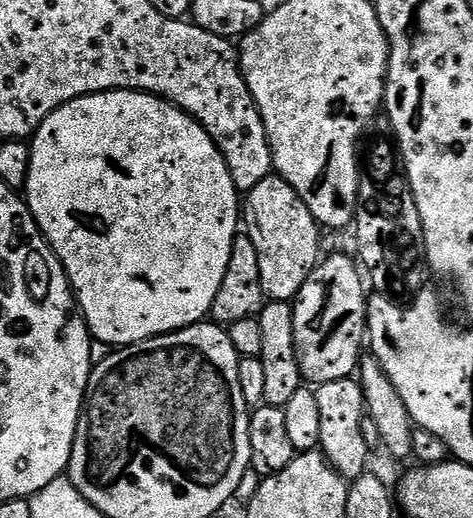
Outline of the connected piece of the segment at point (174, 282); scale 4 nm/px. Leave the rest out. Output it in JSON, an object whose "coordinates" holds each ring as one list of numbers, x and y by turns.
{"coordinates":[[101,91,95,95,85,95,79,99,68,101,63,107,52,112,40,124,38,130,34,132,29,149,30,168,28,169,28,177,24,188,26,206,29,207,32,217,38,222,38,228,42,230,43,237,50,244,54,255,60,261,60,265,70,282,70,289,74,293,76,306,82,318,86,320,86,327,90,330,91,336,97,342,99,339,102,343,111,343,109,346,114,349,131,347,134,343,151,339,157,335,166,335,169,331,179,331,185,327,192,327,196,323,203,322,209,316,212,301,216,301,216,293,220,293,220,281,224,281,224,273,228,273,228,257,232,255,232,241,240,234,240,193,236,189,234,178,228,169,225,157,220,153,220,149,216,149,212,137,208,137,206,130,191,115,184,113,176,104,169,103,167,99,161,99,158,95,150,95,147,91]]}

